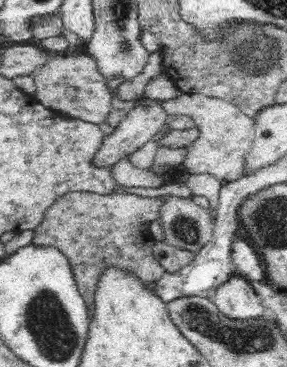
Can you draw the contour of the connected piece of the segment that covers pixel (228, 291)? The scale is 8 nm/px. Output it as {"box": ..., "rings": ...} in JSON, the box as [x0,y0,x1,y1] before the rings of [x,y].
{"box":[212,273,267,319],"rings":[[[233,273],[222,282],[212,296],[218,310],[236,319],[261,317],[267,312],[265,306],[257,300],[257,292],[247,278]]]}

